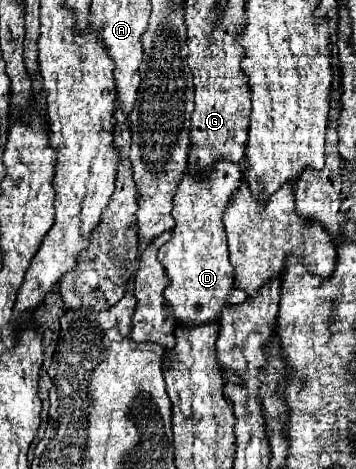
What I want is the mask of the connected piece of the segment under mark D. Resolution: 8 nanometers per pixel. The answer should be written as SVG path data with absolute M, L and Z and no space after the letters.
M220 161L214 167L214 171L208 175L184 173L178 193L174 195L172 215L176 219L176 227L172 231L172 239L158 249L158 261L164 265L166 275L170 279L170 285L164 289L164 299L168 301L172 309L172 317L176 325L180 327L220 321L220 313L226 307L236 307L246 301L246 293L240 289L234 289L234 283L232 283L234 269L228 261L228 243L226 243L226 233L224 233L224 223L222 223L222 215L226 213L226 207L230 205L234 193L238 191L240 181L242 181L242 167L238 163Z

